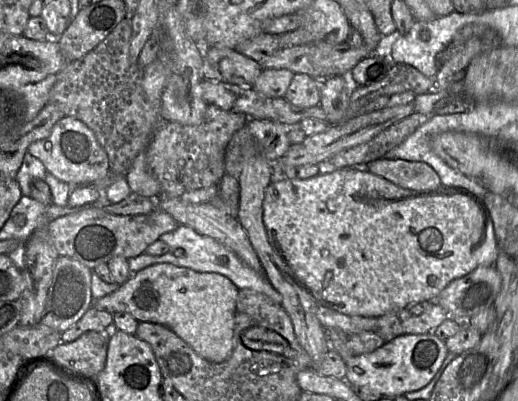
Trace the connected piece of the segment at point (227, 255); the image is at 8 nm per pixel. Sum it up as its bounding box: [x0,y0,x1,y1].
[127,225,282,305]

